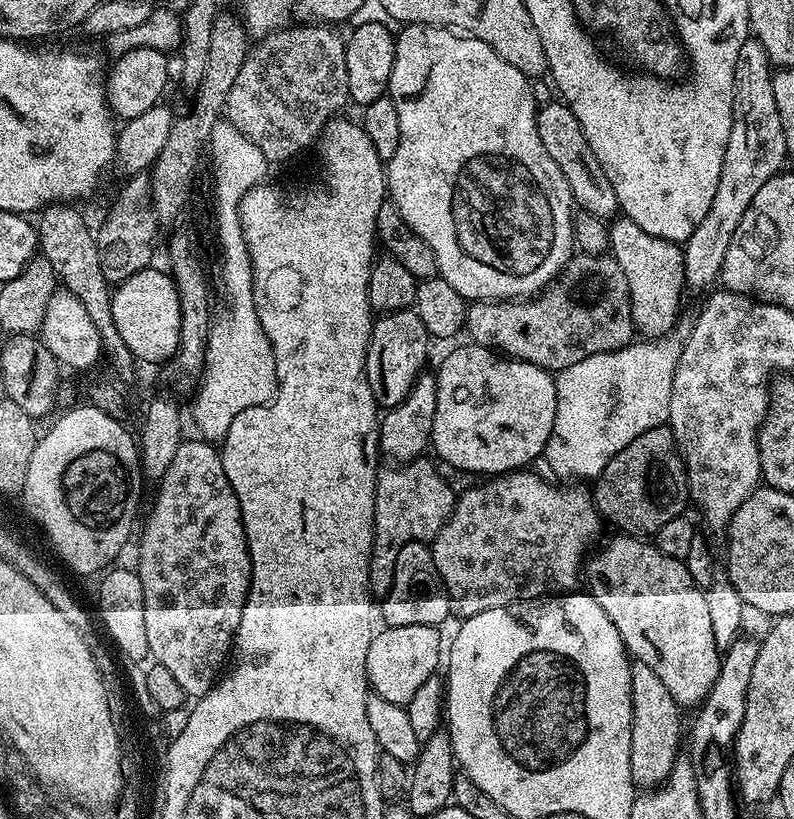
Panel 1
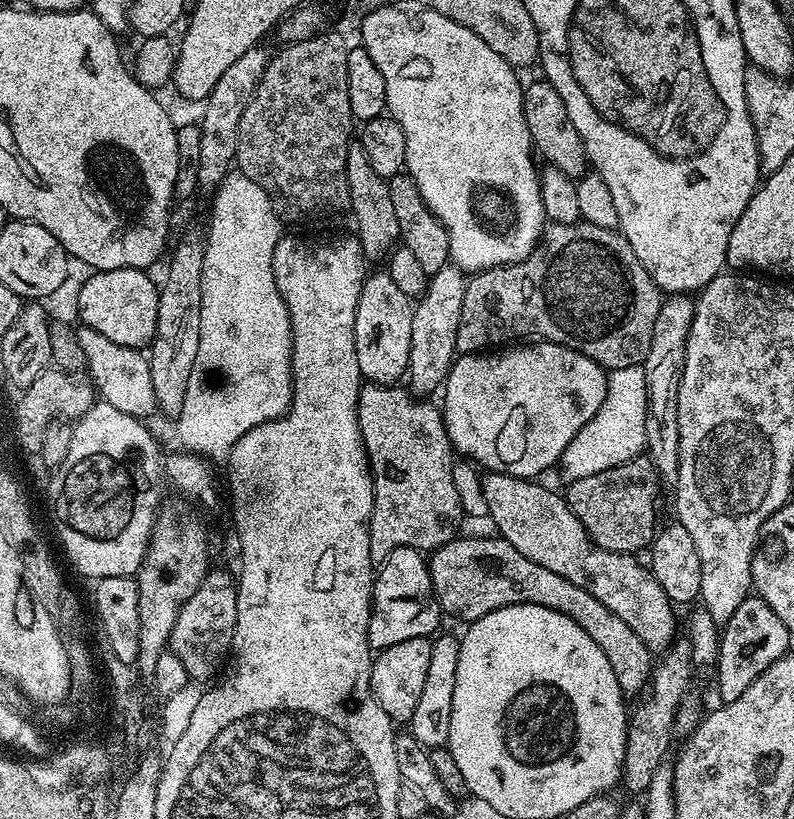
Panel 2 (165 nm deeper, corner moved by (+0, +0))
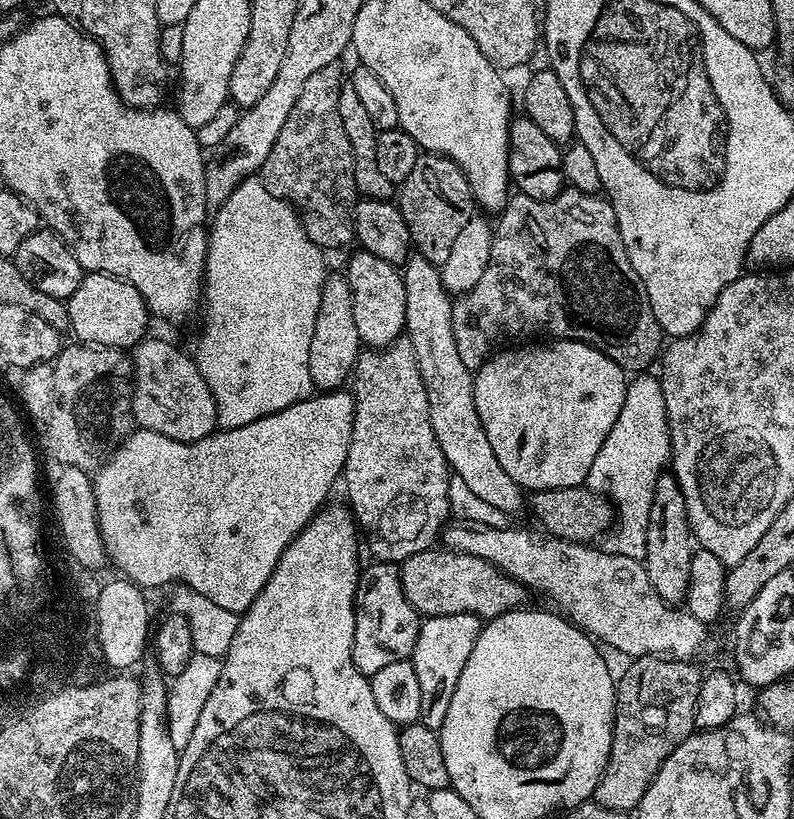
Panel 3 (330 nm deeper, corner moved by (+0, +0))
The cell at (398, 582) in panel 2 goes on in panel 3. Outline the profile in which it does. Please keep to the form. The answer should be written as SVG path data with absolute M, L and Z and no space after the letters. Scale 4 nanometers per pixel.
M372 562L360 574L356 591L356 621L354 622L354 666L371 678L375 672L390 666L390 662L411 657L420 633L422 617L410 606L402 590L400 570L392 562Z

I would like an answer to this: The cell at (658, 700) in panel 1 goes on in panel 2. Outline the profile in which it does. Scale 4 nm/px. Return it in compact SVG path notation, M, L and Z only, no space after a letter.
M492 536L457 538L441 548L431 549L427 557L430 582L441 613L445 617L471 622L511 604L533 604L558 610L558 614L566 614L566 618L578 622L578 626L598 642L625 697L639 697L647 688L654 667L654 654L646 642L642 642L642 638L638 638L638 634L634 634L634 630L630 630L614 610L602 606L594 594L586 594L582 586L574 586L574 582L562 578L562 574L553 574L546 570L546 566L530 562L530 558L526 558L526 554L518 554L510 542Z

